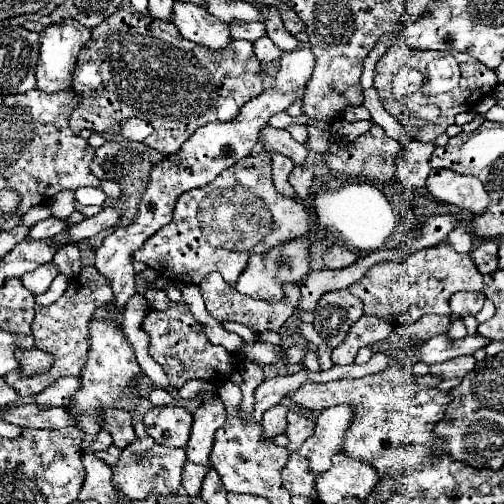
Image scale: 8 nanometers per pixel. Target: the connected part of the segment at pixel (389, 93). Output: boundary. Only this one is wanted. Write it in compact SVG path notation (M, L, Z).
M391 47L375 65L373 89L377 89L385 111L389 111L397 121L401 121L401 115L399 115L399 101L393 95L393 77L397 77L401 67L409 63L409 55L411 49L407 47Z

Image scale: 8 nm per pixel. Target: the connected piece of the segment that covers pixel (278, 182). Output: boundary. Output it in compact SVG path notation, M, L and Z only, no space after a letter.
M275 151L269 153L269 157L271 157L271 165L273 165L273 185L275 185L275 189L285 197L293 197L293 191L287 183L287 177L293 169L293 161L287 159L285 155L275 153Z

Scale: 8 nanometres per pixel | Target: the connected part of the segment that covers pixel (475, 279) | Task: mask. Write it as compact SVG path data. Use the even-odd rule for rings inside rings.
M431 247L409 255L401 263L385 261L373 265L363 279L347 287L363 301L363 313L377 315L397 325L407 325L427 313L451 313L449 297L457 291L481 291L483 275L475 267L469 253L457 253L451 247Z

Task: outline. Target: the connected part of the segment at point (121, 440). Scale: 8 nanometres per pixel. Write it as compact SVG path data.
M119 409L103 411L101 427L111 433L113 443L119 449L125 449L135 439L135 431L133 431L133 423L131 423L131 413L129 411L119 411Z

